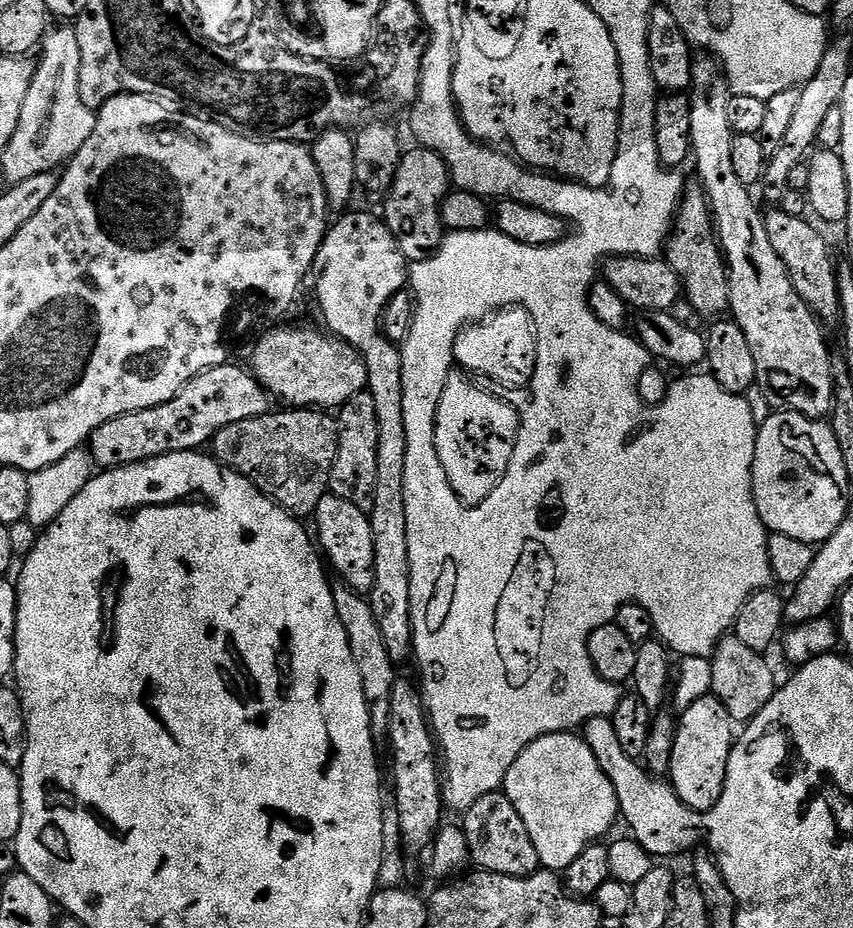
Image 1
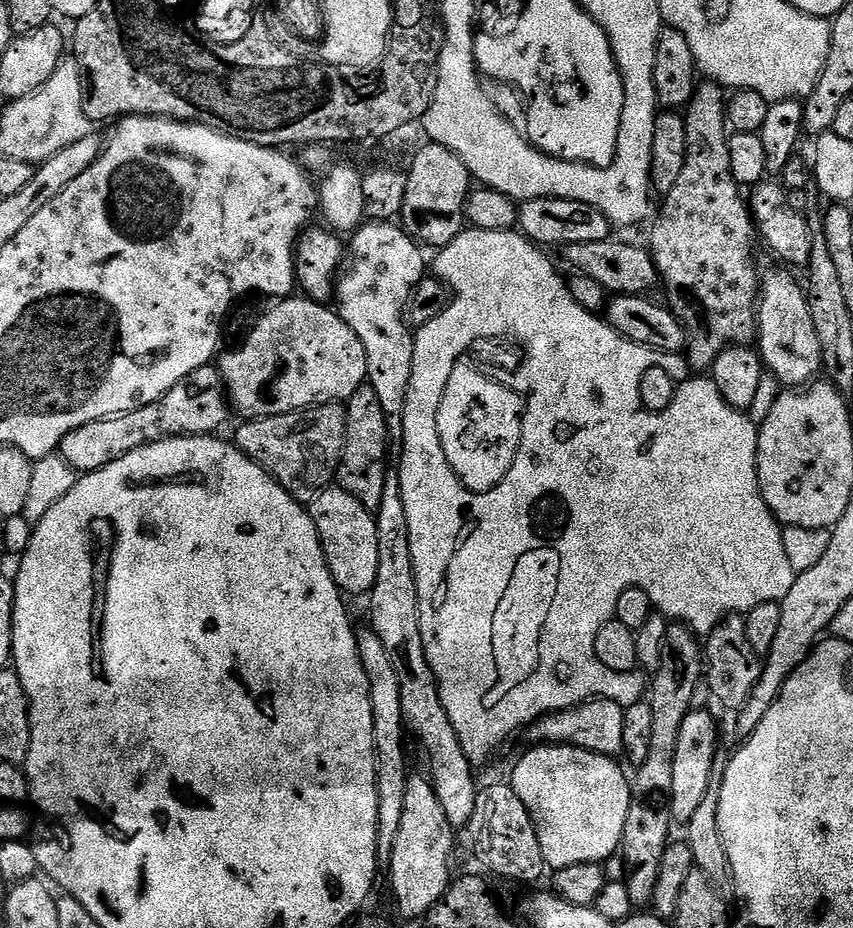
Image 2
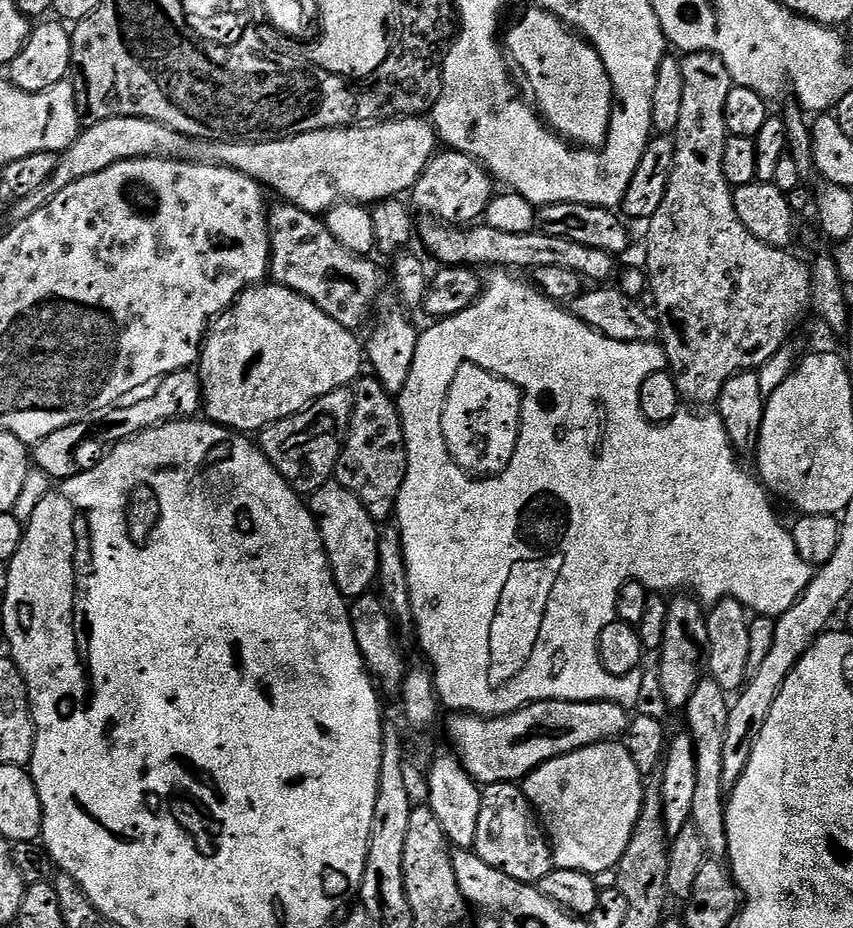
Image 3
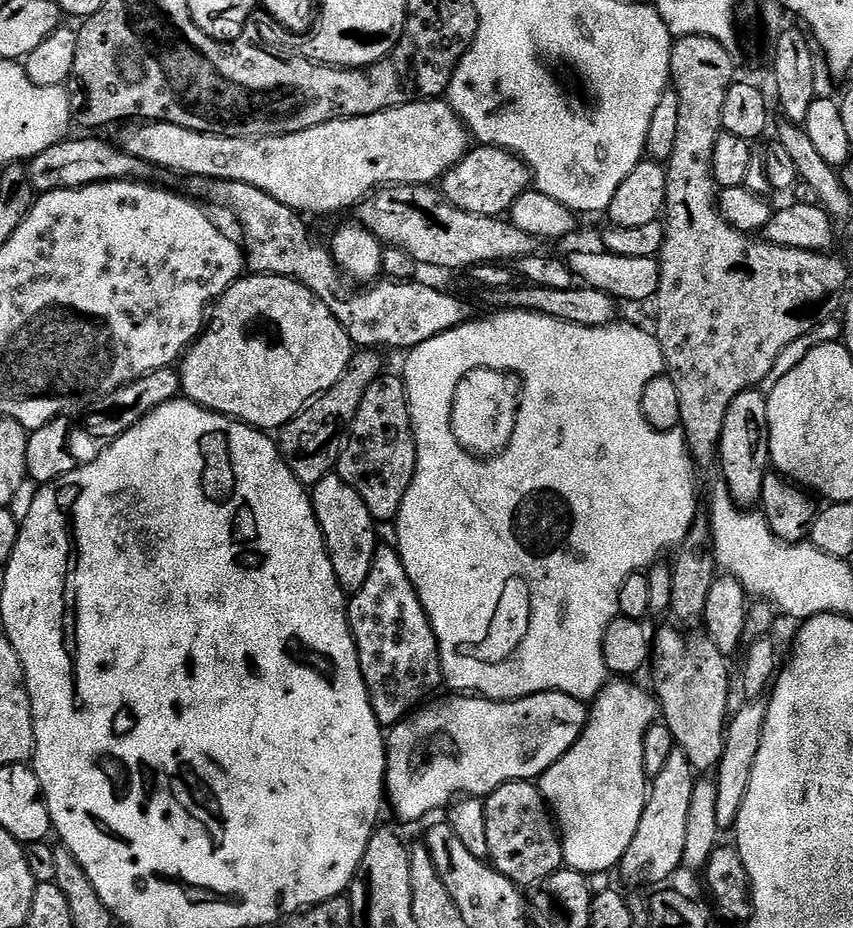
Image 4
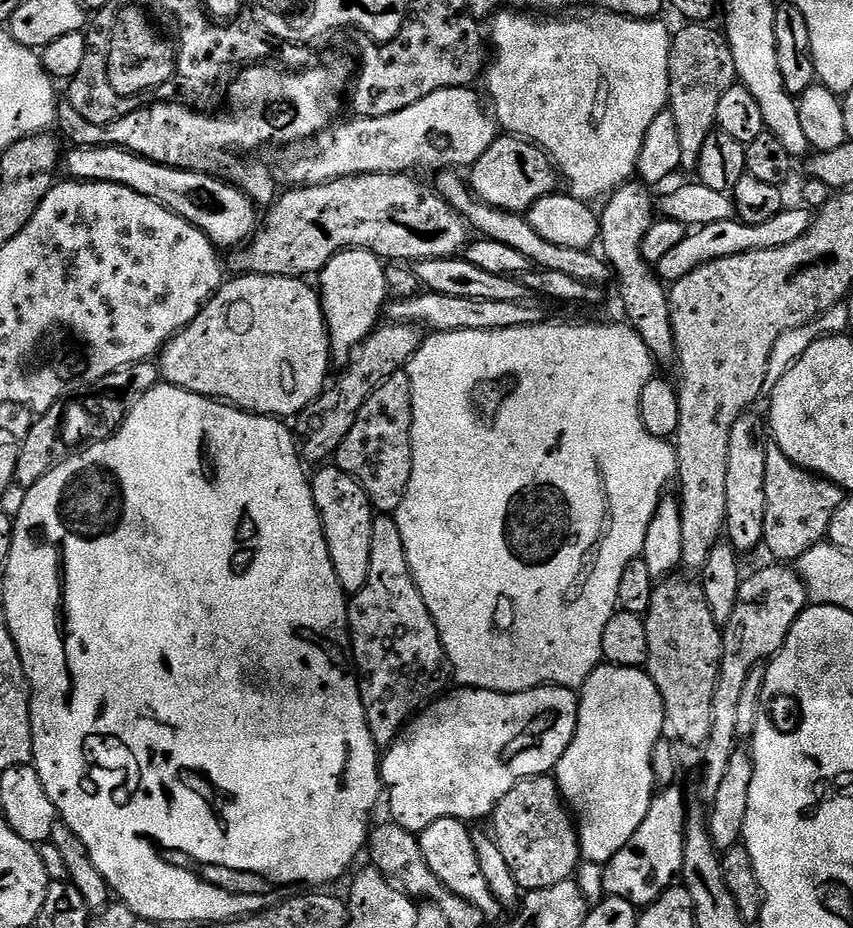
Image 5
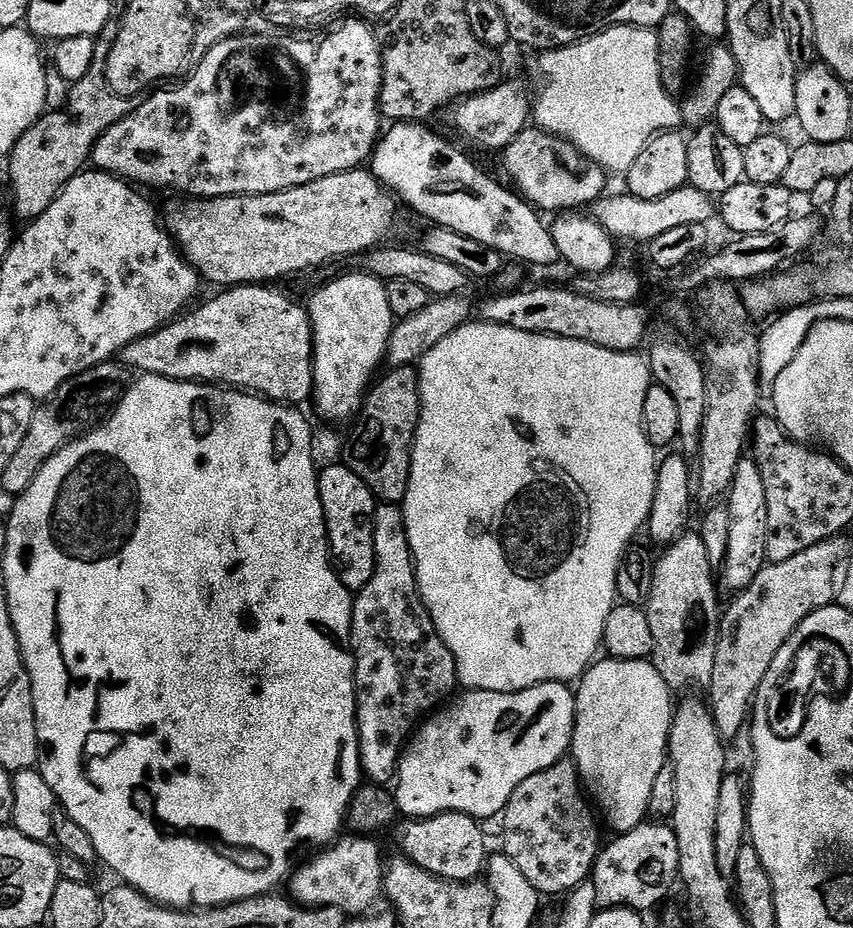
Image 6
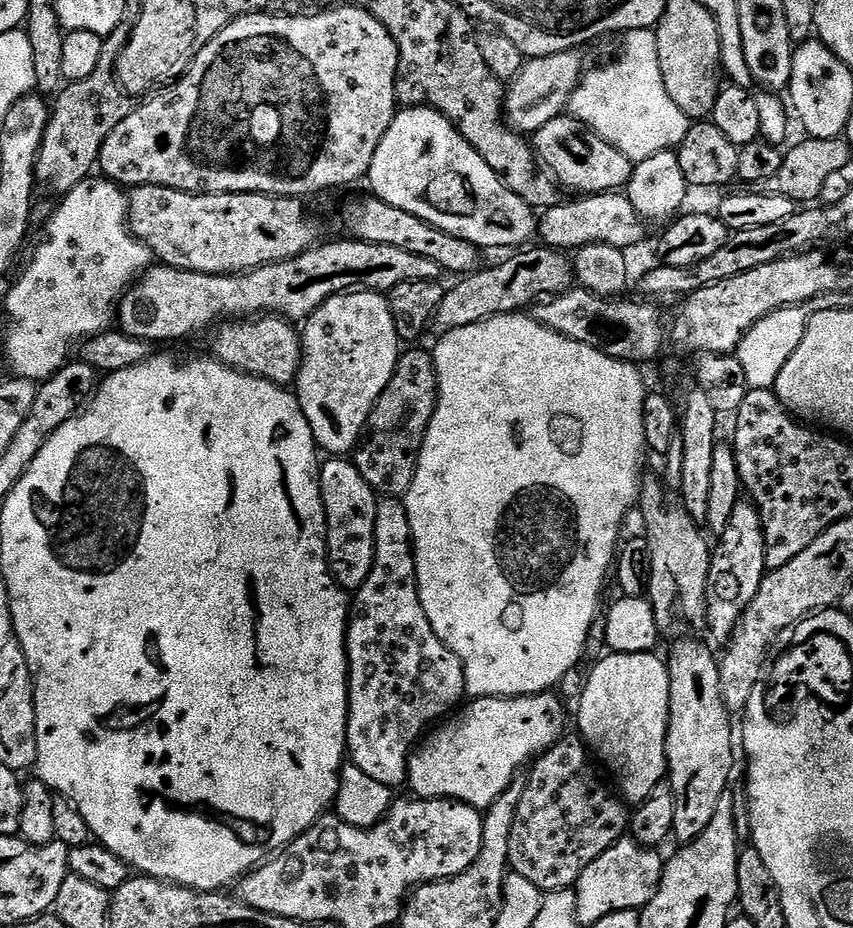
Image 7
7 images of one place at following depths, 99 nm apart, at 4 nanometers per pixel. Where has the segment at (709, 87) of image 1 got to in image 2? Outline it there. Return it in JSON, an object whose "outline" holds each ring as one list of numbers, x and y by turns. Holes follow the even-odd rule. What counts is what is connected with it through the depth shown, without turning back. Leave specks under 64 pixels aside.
{"outline":[[772,272,761,281,757,331,760,359,765,369,771,375,773,372,784,386,807,386,817,379,822,365,814,318,810,318,805,289,796,285,790,273]]}

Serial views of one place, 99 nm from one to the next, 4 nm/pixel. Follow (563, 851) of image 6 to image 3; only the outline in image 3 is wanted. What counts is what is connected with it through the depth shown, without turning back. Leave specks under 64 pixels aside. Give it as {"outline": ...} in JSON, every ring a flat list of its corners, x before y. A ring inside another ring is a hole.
{"outline":[[519,783,490,784,481,791,482,810,478,810,478,834,476,835,475,854,502,870,510,878,523,884,539,885,546,874,554,867,552,863,552,845,536,815,531,802,524,796,524,789]]}

